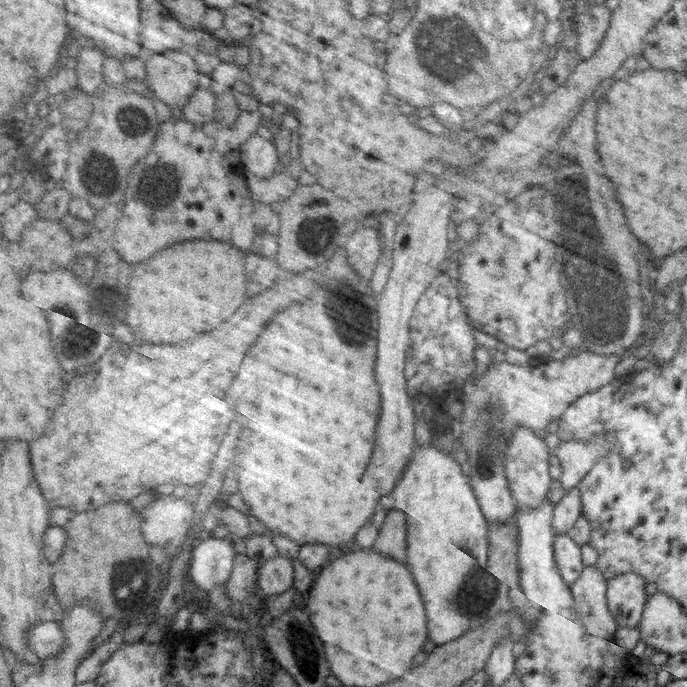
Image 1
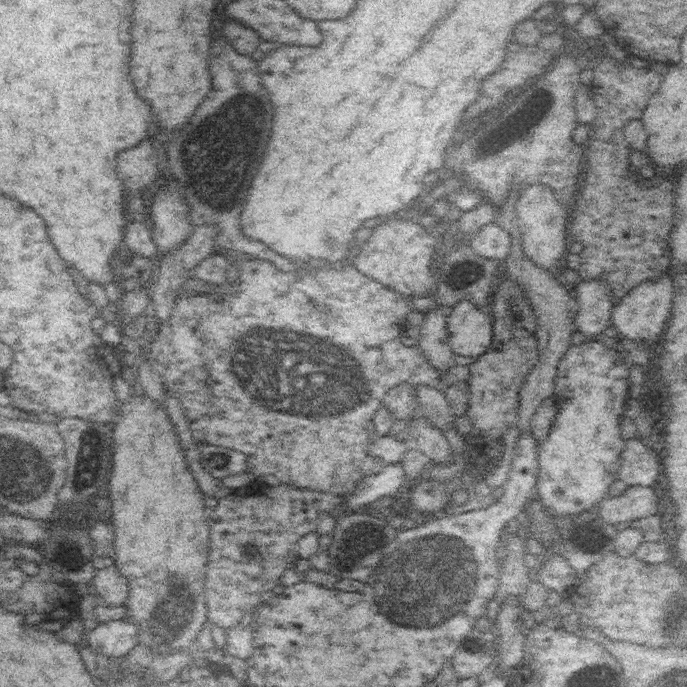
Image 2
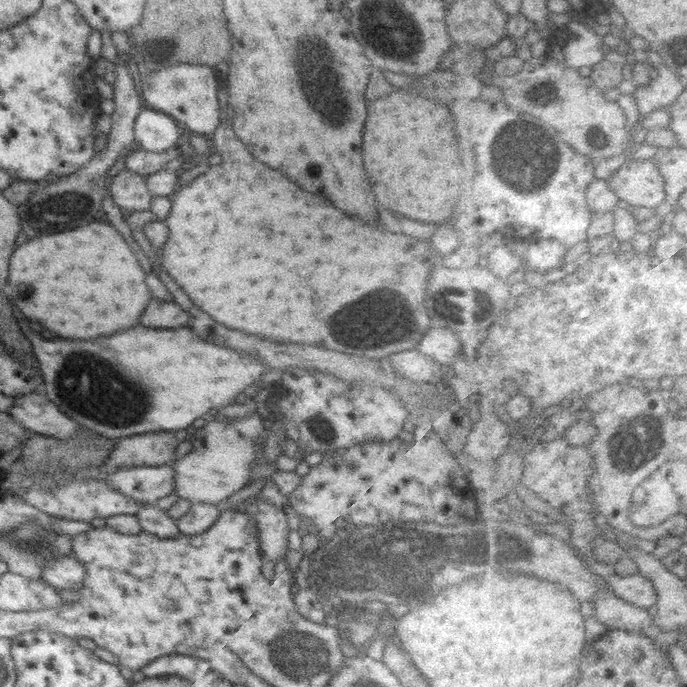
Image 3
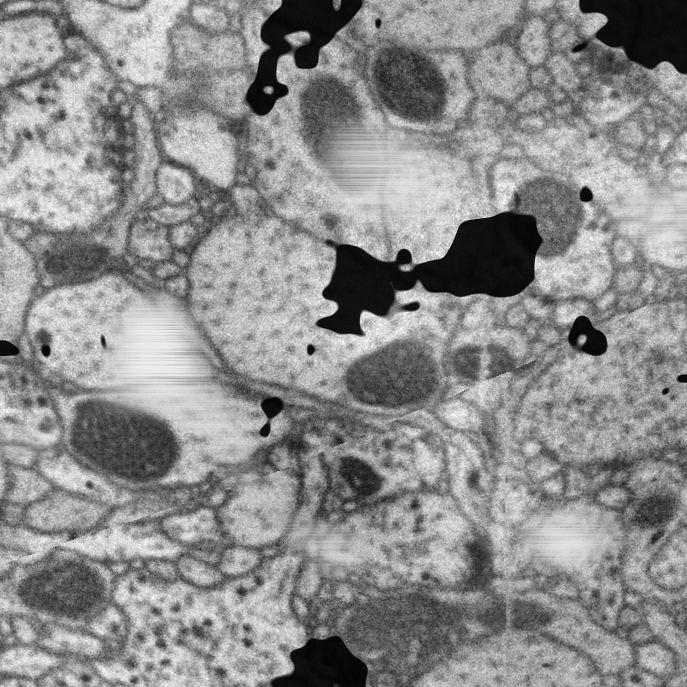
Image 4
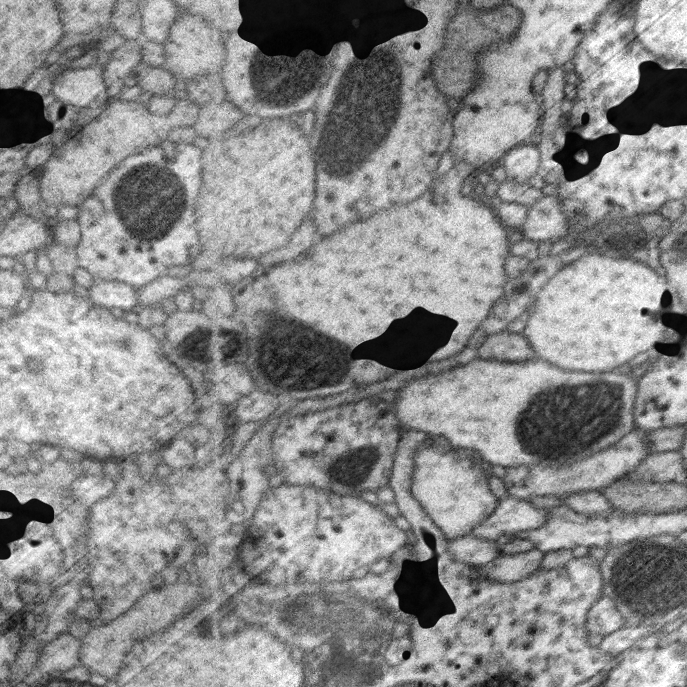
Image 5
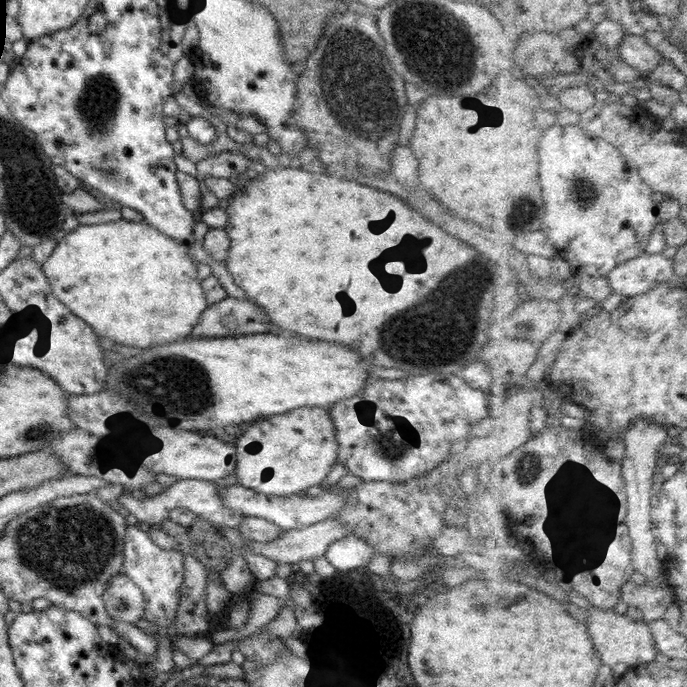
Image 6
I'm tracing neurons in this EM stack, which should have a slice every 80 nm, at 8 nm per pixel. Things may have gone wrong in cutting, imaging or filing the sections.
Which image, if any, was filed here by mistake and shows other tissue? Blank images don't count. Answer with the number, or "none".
2

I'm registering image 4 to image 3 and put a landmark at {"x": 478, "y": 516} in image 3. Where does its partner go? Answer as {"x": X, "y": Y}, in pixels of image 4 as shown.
{"x": 495, "y": 580}

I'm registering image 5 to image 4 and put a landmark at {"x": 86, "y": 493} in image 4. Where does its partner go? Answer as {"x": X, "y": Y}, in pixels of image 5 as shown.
{"x": 614, "y": 474}

